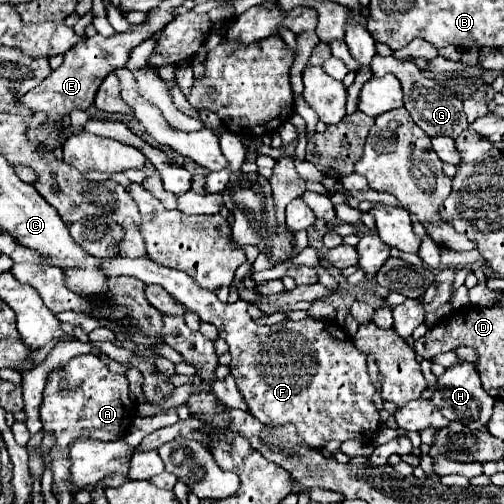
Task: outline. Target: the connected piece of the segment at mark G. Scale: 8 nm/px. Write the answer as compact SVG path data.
M375 55L373 61L371 61L371 69L373 69L373 75L377 75L377 77L393 73L401 81L407 111L411 113L413 121L421 129L427 131L429 137L451 137L451 139L455 139L469 125L467 119L465 119L465 113L463 113L463 103L457 97L445 93L445 89L441 85L437 85L433 79L429 79L413 61L403 63L399 59L395 59L395 57Z

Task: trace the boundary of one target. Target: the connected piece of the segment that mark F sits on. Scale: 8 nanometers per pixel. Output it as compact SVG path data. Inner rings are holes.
M105 259L103 261L103 271L107 277L117 277L117 275L131 275L141 279L143 283L157 283L161 285L169 295L173 295L177 301L181 301L187 309L199 313L201 321L213 323L219 331L219 337L223 337L229 345L229 353L233 357L231 361L231 375L237 381L237 389L241 391L249 413L257 417L265 425L287 425L295 423L299 435L309 443L309 447L323 449L327 441L337 439L337 441L347 441L347 439L361 439L363 443L371 443L375 429L379 429L379 409L375 405L375 395L377 389L373 381L369 379L367 371L367 355L359 351L353 343L353 339L345 333L345 329L337 321L323 321L323 319L313 319L307 317L303 321L291 321L285 319L273 327L259 327L247 313L247 303L237 301L237 303L223 303L217 299L217 295L209 289L199 287L187 273L161 267L153 263L151 259Z

